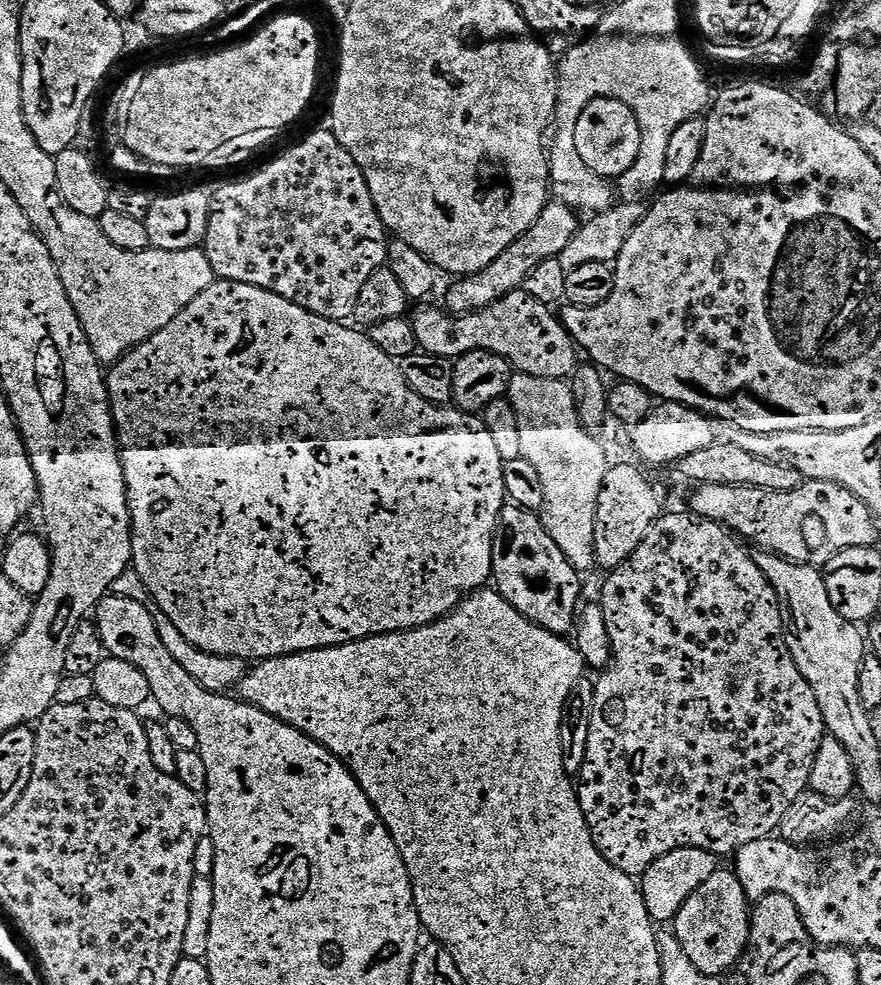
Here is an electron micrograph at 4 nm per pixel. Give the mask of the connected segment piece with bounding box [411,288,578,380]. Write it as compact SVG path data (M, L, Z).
M512 289L497 298L489 304L492 312L482 308L458 317L446 312L436 316L436 306L421 307L424 316L411 321L415 341L423 351L452 360L467 350L485 348L488 352L498 353L517 371L549 379L569 379L578 365L575 340L563 321L544 304L546 302L525 290Z

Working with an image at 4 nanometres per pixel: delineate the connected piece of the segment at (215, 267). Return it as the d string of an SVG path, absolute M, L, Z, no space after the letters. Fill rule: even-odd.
M331 127L316 128L313 132L306 133L300 141L298 140L289 143L279 154L273 155L269 159L272 161L262 165L257 172L252 172L241 180L232 180L229 184L224 184L220 189L212 192L212 209L206 226L206 234L202 237L202 247L204 253L210 258L210 266L217 277L243 279L267 286L280 296L295 298L299 303L311 308L313 312L340 318L343 317L343 312L351 313L355 309L360 291L373 270L387 263L390 232L384 219L380 217L380 211L377 210L374 198L370 194L370 186L364 177L364 169L361 168L352 152L346 150L346 146L342 146L339 136L333 134Z

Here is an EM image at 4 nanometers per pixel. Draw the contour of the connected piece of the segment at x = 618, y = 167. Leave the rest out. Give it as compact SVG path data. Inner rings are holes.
M609 94L597 95L579 115L574 139L579 153L582 154L582 161L586 162L590 170L605 178L619 177L630 168L638 154L638 118L625 100Z

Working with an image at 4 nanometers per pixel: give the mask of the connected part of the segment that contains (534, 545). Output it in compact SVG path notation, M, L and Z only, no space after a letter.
M508 502L500 512L500 523L492 542L492 576L495 587L529 620L559 634L573 631L581 607L581 573L544 529L543 519L535 511Z

